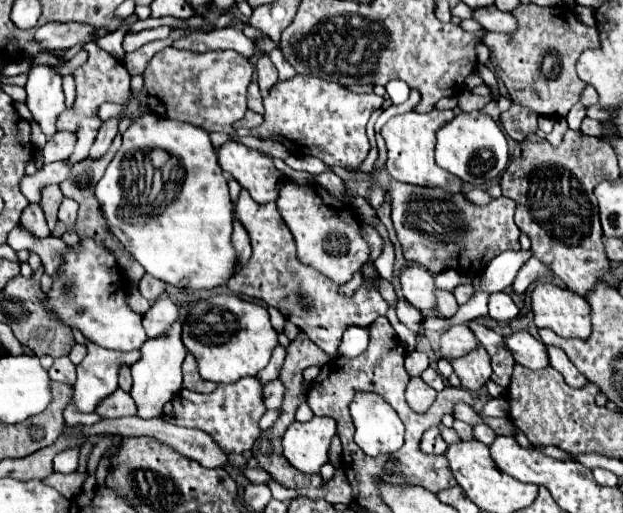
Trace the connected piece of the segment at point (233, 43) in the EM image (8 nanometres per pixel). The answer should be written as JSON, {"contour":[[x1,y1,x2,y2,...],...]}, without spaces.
{"contour":[[213,29,213,31,199,31,185,35,177,41,173,41,173,47,187,49,187,51,217,51,217,49,233,49,245,57,251,57,255,53,255,43,249,41,241,29]]}

